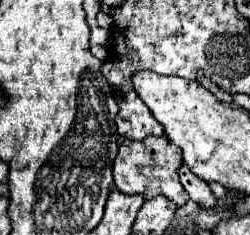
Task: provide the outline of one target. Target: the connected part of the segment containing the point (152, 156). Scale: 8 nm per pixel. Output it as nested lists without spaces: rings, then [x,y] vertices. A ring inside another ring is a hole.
[[[163,135],[149,137],[143,141],[125,141],[119,147],[119,153],[113,163],[115,187],[127,195],[141,193],[145,195],[145,199],[165,195],[181,207],[189,199],[189,195],[181,187],[181,181],[177,177],[177,167],[181,167],[181,151],[177,151],[177,147],[173,147],[173,143],[169,143]]]

